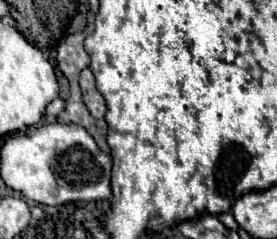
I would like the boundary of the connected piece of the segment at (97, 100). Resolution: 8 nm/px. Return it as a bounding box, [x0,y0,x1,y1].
[79,69,107,119]

